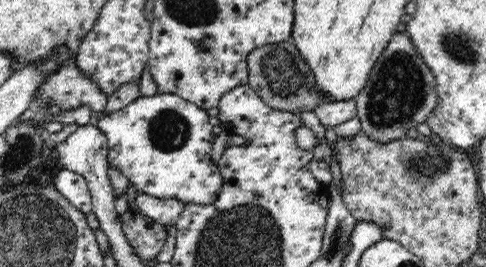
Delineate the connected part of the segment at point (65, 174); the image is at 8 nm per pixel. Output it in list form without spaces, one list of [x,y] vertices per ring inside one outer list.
[[[62,168],[55,176],[53,187],[65,197],[66,201],[85,215],[93,212],[91,194],[82,175]]]

